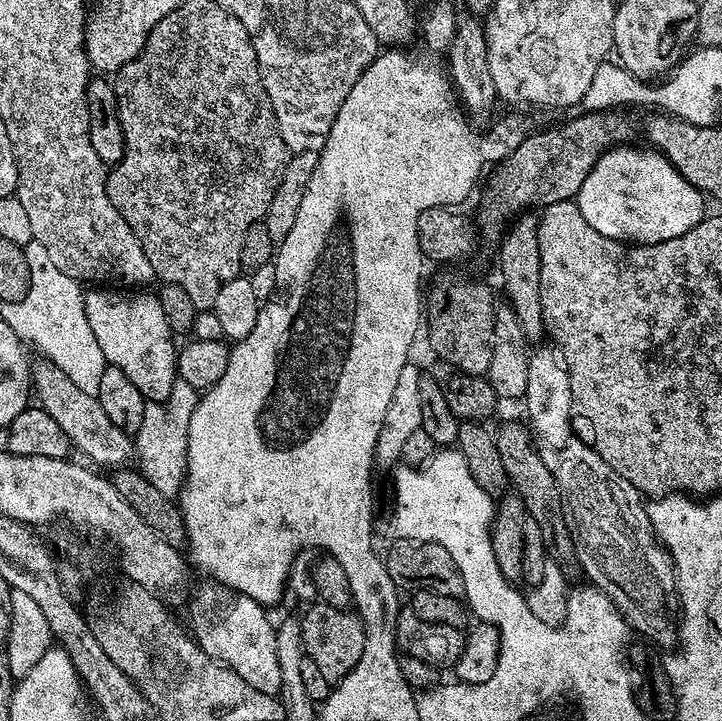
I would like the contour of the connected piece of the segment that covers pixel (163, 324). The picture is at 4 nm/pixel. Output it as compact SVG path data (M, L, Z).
M96 286L91 290L85 291L84 294L84 309L86 310L86 322L90 322L90 330L94 330L94 338L98 338L98 347L102 349L105 361L111 367L122 370L122 374L126 374L126 378L130 378L130 382L134 382L134 386L138 386L138 390L142 393L145 401L166 401L168 396L171 394L174 384L178 379L176 375L176 354L178 351L177 341L174 339L174 333L170 322L166 322L166 310L162 310L162 302L160 301L159 295L153 294L152 296L148 293L148 290L117 290L112 286Z

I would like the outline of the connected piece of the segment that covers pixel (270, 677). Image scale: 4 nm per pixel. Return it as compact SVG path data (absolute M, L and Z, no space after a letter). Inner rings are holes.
M204 582L188 604L187 627L206 654L225 664L242 682L250 682L254 690L276 696L280 691L282 670L278 670L276 628L268 621L265 605L215 582Z

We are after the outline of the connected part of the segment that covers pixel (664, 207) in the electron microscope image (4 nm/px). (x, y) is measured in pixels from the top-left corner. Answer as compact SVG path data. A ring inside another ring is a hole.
M613 146L594 162L594 170L586 174L586 182L576 195L576 205L606 238L629 244L657 244L678 234L686 234L706 215L706 197L699 192L662 153L651 146Z

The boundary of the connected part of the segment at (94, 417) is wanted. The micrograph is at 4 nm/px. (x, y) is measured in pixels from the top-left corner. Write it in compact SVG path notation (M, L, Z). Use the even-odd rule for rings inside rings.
M48 362L35 365L32 371L33 391L38 396L39 407L44 408L54 422L65 431L75 451L82 452L93 465L114 466L127 465L134 456L134 443L131 435L118 429L118 426L106 415L106 410L96 396L83 393L66 374Z

